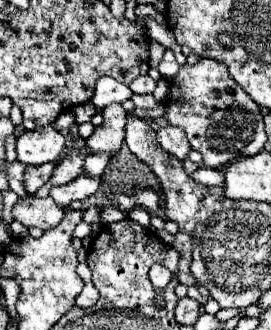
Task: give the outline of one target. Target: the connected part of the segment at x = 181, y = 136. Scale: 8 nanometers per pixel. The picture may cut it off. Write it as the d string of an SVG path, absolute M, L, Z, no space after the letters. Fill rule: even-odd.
M166 126L166 128L160 128L156 132L156 142L170 154L174 154L178 160L184 160L188 158L188 152L192 150L190 148L190 142L186 140L186 134L180 130L180 128L174 128L174 126Z

